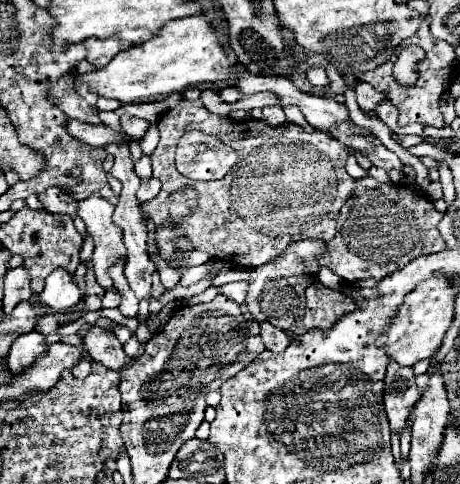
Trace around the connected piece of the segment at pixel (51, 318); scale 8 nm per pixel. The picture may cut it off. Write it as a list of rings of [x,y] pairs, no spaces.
[[[44,314],[40,316],[37,320],[37,324],[34,328],[36,332],[48,336],[50,334],[57,334],[59,325],[56,322],[55,316],[53,314]]]

